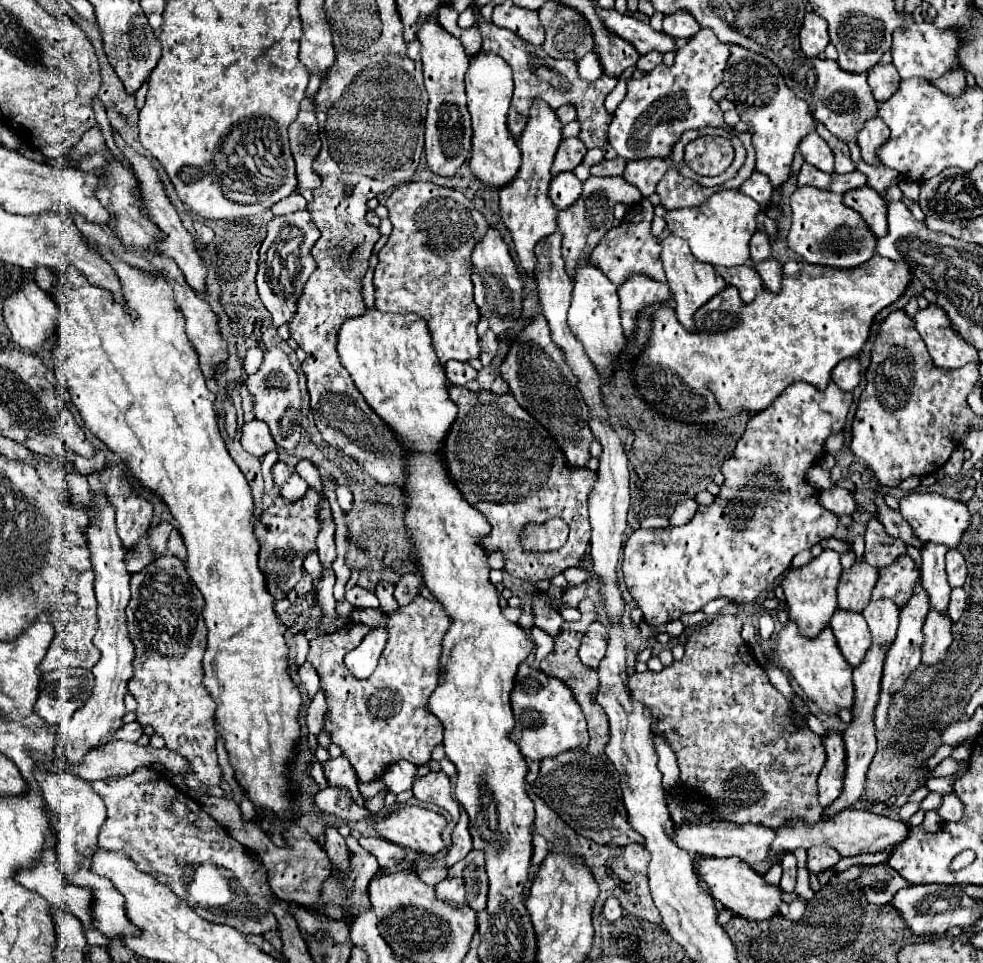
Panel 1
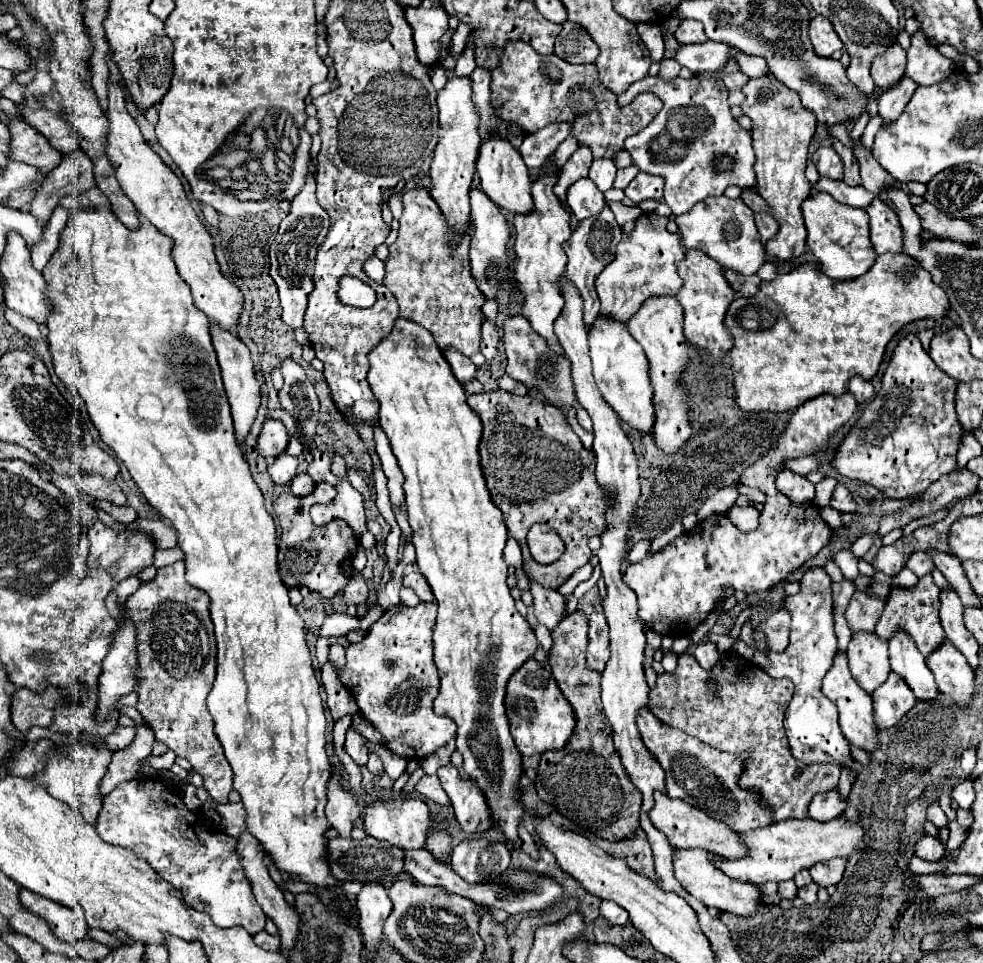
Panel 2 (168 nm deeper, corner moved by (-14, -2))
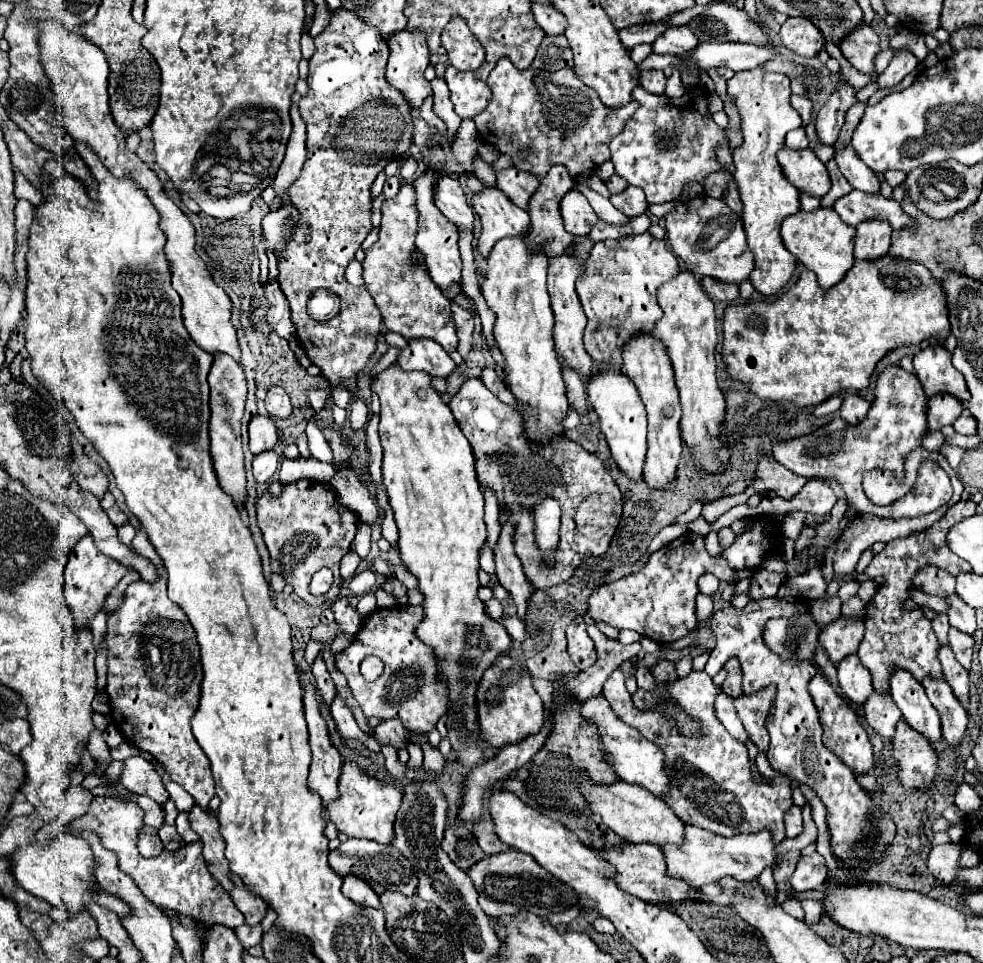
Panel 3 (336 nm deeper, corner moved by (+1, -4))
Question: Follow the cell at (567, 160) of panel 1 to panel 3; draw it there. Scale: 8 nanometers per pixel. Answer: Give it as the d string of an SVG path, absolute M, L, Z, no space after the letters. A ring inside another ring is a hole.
M563 164L553 166L549 170L549 174L541 180L537 192L529 200L529 216L531 216L529 246L531 248L543 248L543 252L547 256L557 256L557 254L563 254L565 248L573 242L573 236L565 230L563 220L561 220L561 212L559 212L559 202L565 196L565 192L573 188L573 184L575 182L573 182L573 178L569 176L569 170L565 170Z

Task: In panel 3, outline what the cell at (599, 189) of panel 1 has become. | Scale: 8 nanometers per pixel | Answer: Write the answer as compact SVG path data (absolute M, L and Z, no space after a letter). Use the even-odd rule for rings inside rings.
M575 236L573 244L569 244L569 250L565 250L559 258L549 258L549 272L547 272L547 288L551 296L551 308L555 314L555 330L553 330L555 350L559 354L561 364L569 362L569 366L573 366L575 370L583 370L583 380L585 374L589 374L589 370L593 368L593 358L587 354L583 346L583 328L587 324L587 318L585 312L581 310L581 302L575 292L575 282L583 274L593 246L595 242L589 236Z

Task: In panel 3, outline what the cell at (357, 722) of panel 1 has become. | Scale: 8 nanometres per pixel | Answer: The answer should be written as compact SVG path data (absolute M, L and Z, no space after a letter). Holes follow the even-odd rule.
M411 604L377 608L361 620L361 630L355 634L355 640L335 656L335 664L347 676L349 688L367 718L399 718L405 730L429 734L435 730L437 720L445 714L445 686L437 682L433 650L423 646L423 642L417 642L417 636L413 634L413 626L417 626L421 614L421 606ZM369 654L379 656L385 662L385 672L375 682L367 682L359 674L359 664Z

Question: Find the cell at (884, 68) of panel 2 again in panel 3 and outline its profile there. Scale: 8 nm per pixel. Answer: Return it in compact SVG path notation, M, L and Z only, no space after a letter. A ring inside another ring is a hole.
M863 26L861 30L853 30L845 42L841 42L843 56L861 72L861 74L875 74L875 56L879 54L879 36L873 32L871 26Z

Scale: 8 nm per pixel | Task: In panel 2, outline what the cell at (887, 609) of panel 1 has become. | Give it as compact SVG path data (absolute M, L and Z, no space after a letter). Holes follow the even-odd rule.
M896 632L888 642L892 670L902 676L902 680L912 688L916 700L928 702L940 696L934 676L926 666L924 656L918 652L914 640L906 632Z

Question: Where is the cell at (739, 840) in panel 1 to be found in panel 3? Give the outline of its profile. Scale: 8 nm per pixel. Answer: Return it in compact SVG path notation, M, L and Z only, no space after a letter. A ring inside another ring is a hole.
M593 782L581 784L581 792L587 796L587 802L591 804L591 812L599 814L603 824L615 830L619 836L623 836L627 842L633 844L677 844L683 846L685 842L685 824L683 820L655 794L649 794L643 786L627 784L627 782L615 782L611 786L597 786Z

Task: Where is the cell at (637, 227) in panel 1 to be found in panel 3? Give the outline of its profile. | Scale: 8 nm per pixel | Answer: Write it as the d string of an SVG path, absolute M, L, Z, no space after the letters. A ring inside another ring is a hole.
M651 232L643 234L629 234L617 240L603 240L597 242L591 252L591 264L587 262L585 274L577 280L577 294L581 306L587 314L587 328L585 328L585 350L595 362L613 362L613 366L621 366L621 346L641 330L653 330L657 318L661 318L661 308L657 304L657 286L673 278L677 274L679 262L673 252L667 248L663 240L651 236Z

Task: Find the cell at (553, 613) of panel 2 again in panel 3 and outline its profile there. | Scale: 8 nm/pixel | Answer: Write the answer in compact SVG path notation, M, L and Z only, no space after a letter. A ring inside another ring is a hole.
M503 512L499 516L499 522L501 522L503 530L501 530L499 542L493 550L495 552L495 574L499 578L499 584L505 590L509 590L509 594L511 594L515 606L517 606L517 616L521 620L525 620L527 604L529 604L529 598L533 594L533 586L525 578L521 562L519 562L515 550L513 550L515 526L509 522L509 518Z

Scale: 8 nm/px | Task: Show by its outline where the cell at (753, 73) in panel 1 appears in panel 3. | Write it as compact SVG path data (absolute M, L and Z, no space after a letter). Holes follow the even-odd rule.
M761 68L737 72L731 80L727 80L727 94L735 102L741 118L743 142L733 150L733 180L743 202L741 218L747 232L749 250L755 254L755 268L749 280L755 290L771 296L789 282L797 266L795 256L783 244L781 222L787 214L795 214L799 210L799 190L795 190L783 176L777 154L785 146L785 134L801 126L801 116L789 102L791 88L785 74L767 74Z

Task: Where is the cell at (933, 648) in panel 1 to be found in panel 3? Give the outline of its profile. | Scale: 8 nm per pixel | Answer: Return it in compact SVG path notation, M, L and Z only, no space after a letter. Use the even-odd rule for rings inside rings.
M927 676L923 680L923 688L925 688L931 704L939 712L943 738L951 746L957 746L963 740L965 730L967 730L967 712L965 712L965 708L961 706L961 702L957 702L957 696L949 688L945 676L941 676L941 678Z

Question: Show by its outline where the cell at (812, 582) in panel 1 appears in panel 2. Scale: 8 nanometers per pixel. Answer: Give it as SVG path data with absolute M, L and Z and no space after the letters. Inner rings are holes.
M822 568L808 570L800 580L800 592L794 596L786 596L780 602L780 608L790 612L790 644L784 652L768 654L768 664L764 670L772 678L790 678L794 682L794 698L786 710L784 730L788 736L788 746L792 756L804 764L838 764L838 766L854 766L850 756L850 744L844 738L838 726L838 710L832 700L828 700L822 690L822 678L830 670L832 660L838 652L836 648L836 634L834 634L834 620L832 620L832 580Z

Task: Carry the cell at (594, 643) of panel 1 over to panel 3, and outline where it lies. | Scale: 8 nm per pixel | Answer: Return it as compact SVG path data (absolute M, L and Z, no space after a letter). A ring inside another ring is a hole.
M577 616L567 628L567 652L579 670L585 670L595 664L595 646L585 628L587 626L583 616Z

